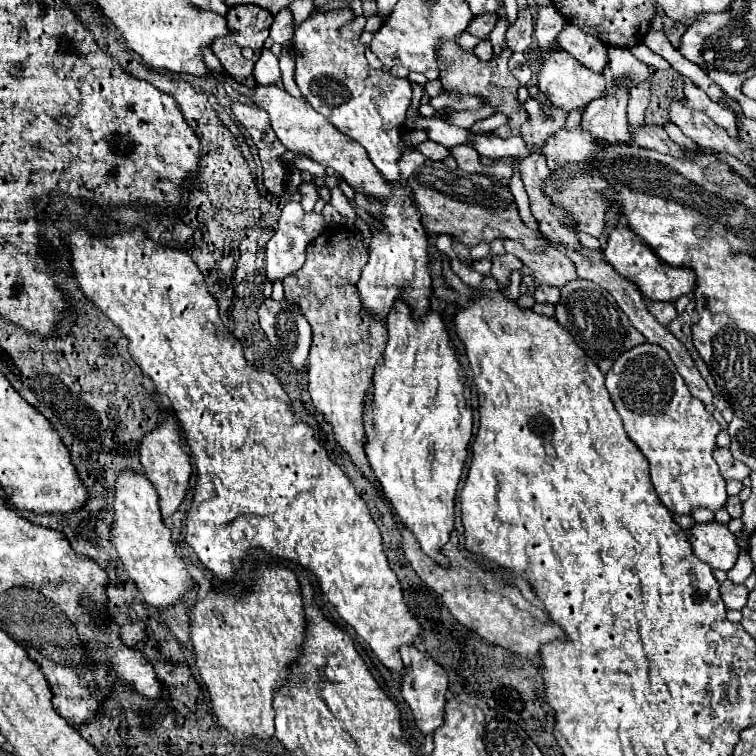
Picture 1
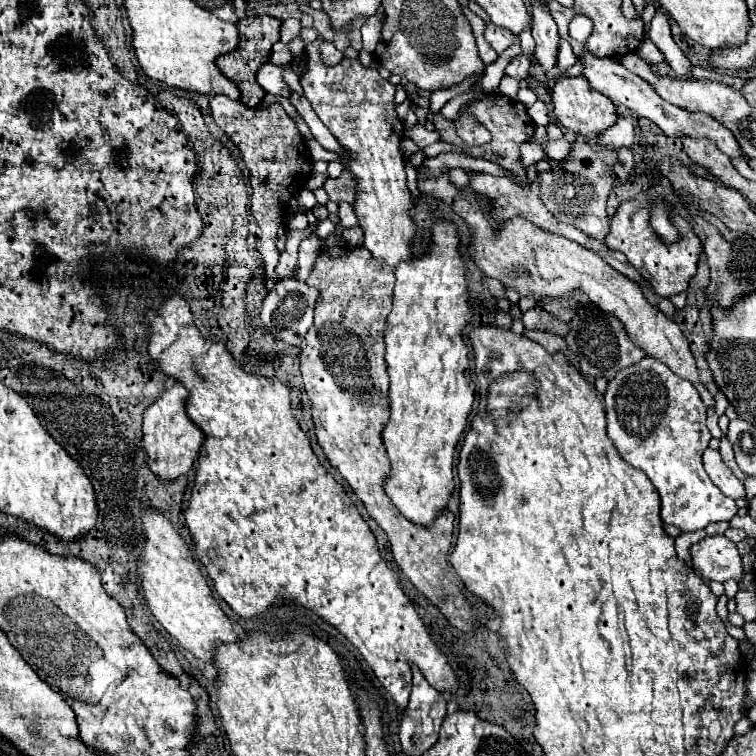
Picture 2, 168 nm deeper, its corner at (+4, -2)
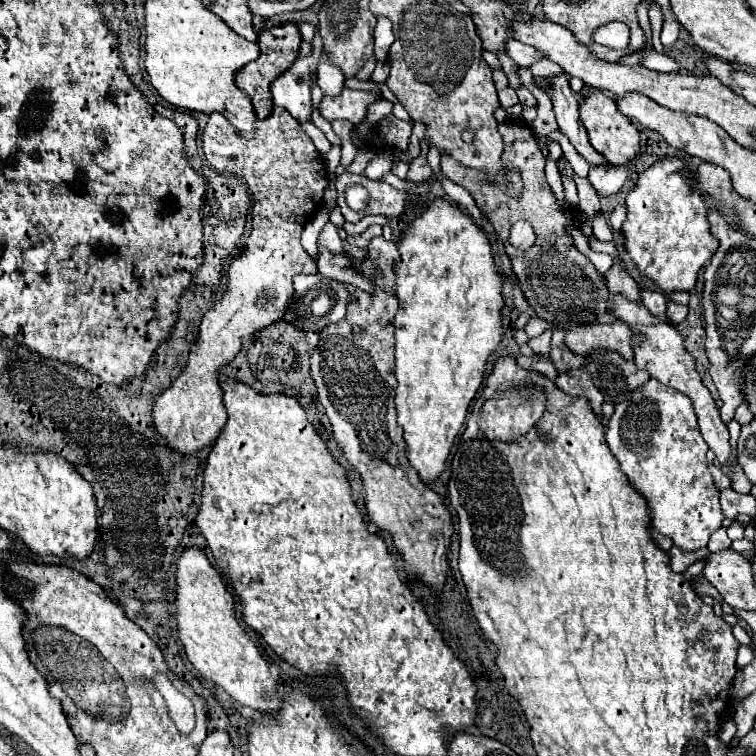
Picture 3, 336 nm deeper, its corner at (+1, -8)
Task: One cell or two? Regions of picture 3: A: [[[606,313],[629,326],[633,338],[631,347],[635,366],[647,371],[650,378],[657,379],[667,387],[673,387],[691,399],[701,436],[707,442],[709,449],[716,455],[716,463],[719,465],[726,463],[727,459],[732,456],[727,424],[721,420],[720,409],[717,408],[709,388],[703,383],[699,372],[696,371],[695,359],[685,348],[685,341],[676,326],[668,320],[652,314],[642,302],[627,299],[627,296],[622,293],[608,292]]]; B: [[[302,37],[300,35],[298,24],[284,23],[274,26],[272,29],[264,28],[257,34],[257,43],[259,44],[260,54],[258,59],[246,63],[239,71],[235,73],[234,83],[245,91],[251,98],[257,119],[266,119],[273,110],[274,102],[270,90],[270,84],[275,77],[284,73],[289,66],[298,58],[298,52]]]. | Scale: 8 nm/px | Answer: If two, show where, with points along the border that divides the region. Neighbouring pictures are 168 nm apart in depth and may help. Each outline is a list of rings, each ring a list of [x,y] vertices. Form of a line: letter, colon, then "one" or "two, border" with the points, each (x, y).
A: one
B: one

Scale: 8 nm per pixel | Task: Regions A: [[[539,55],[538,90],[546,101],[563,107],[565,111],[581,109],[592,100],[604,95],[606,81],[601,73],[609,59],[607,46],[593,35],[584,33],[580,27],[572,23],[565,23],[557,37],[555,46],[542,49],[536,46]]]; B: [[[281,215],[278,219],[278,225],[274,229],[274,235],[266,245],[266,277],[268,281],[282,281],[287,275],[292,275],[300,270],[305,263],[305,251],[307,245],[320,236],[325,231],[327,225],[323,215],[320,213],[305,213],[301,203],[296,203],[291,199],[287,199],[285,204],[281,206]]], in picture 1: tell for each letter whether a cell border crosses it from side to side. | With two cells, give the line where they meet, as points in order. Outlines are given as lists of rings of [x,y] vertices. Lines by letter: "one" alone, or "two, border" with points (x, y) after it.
A: two, border (557, 44), (567, 50), (581, 63), (600, 73)
B: one

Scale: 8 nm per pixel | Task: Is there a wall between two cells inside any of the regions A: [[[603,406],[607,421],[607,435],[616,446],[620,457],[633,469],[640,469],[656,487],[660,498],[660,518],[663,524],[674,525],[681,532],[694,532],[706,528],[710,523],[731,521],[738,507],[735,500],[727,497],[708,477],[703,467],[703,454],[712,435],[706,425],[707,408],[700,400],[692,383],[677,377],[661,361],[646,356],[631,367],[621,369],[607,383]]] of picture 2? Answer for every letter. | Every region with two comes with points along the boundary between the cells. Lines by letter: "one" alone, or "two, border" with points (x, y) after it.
A: one

